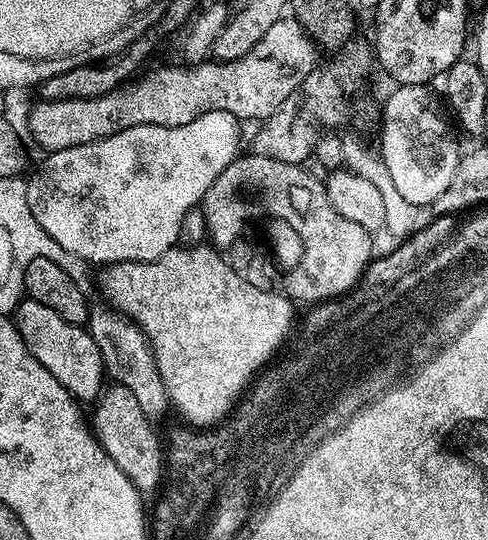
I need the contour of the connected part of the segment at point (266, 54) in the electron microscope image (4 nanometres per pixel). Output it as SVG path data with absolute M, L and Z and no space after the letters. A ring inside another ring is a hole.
M283 16L280 20L276 20L276 24L272 24L272 28L268 28L268 32L264 32L264 38L250 52L244 52L242 56L231 62L207 60L194 65L177 64L178 66L158 66L155 70L148 71L143 78L140 78L141 76L135 77L123 85L118 85L114 90L110 90L106 94L92 96L91 98L38 100L38 103L30 110L30 134L34 137L36 145L43 146L43 151L53 152L79 146L80 144L88 144L89 142L99 142L102 138L107 138L116 132L127 130L133 126L179 126L180 124L188 124L192 120L199 118L200 115L207 114L208 112L228 112L240 120L246 120L246 118L264 120L268 116L272 116L272 112L276 112L280 108L280 104L284 104L284 100L288 100L293 94L297 94L299 86L304 84L304 76L308 76L314 71L315 66L319 65L320 57L318 58L318 54L320 55L319 47L316 45L314 39L307 34L306 29L298 23L297 18Z

